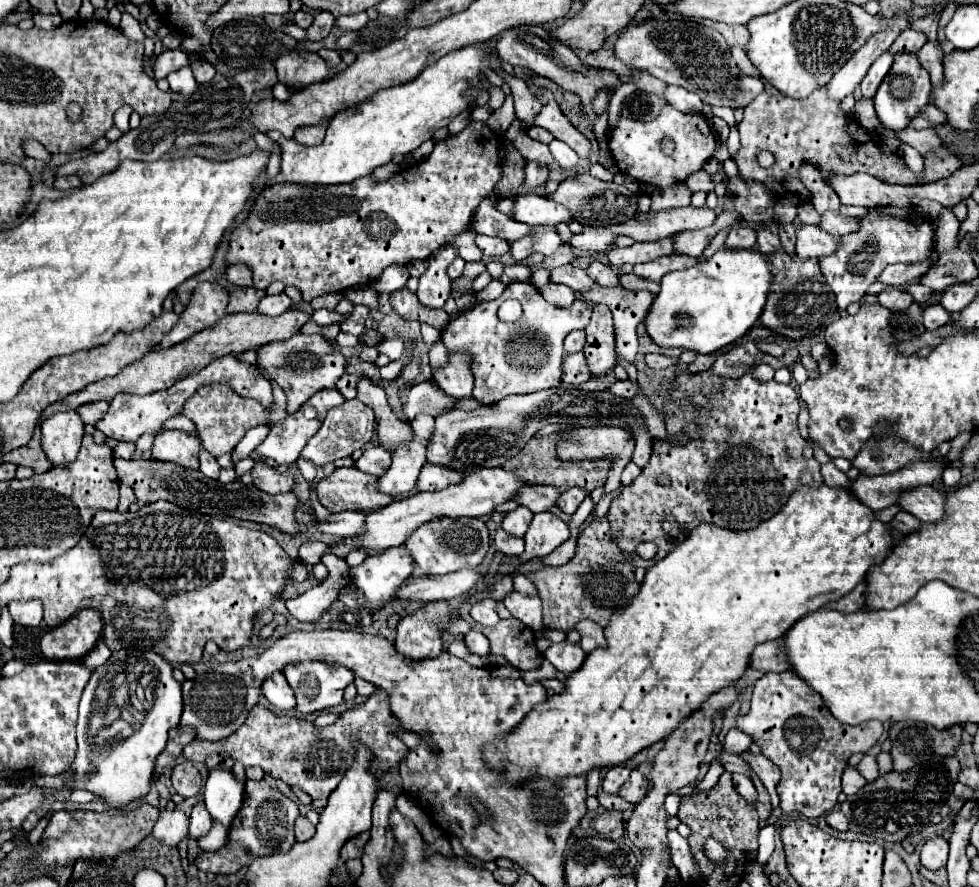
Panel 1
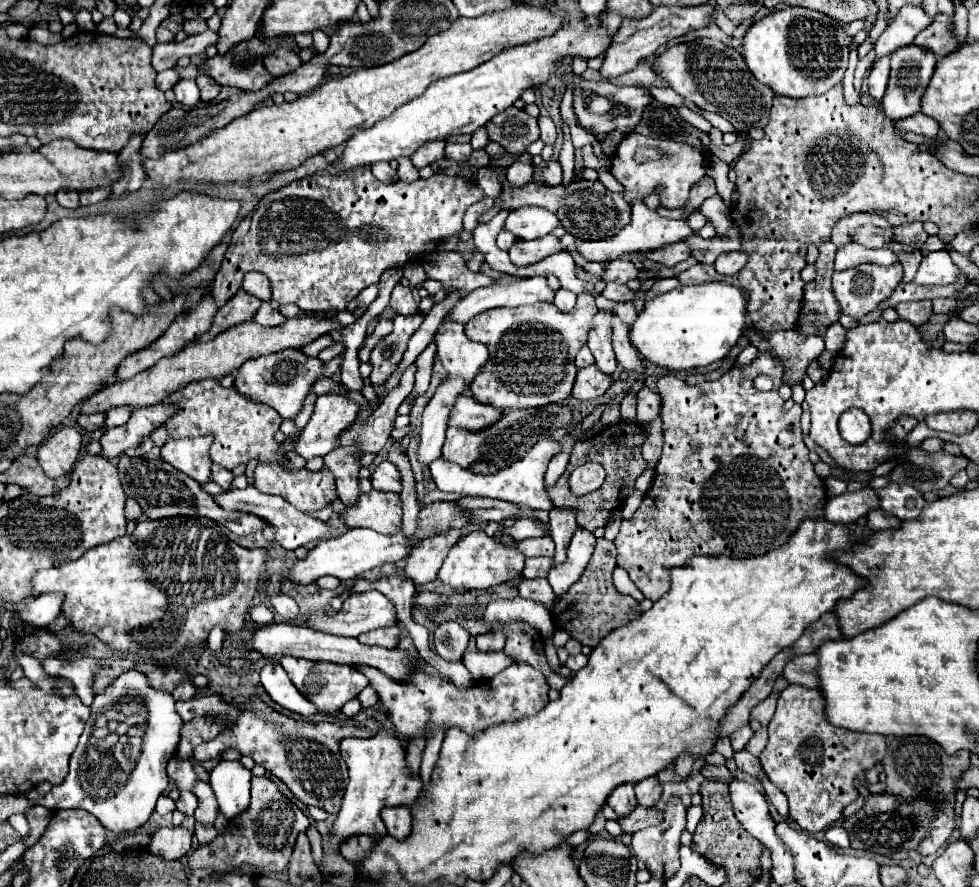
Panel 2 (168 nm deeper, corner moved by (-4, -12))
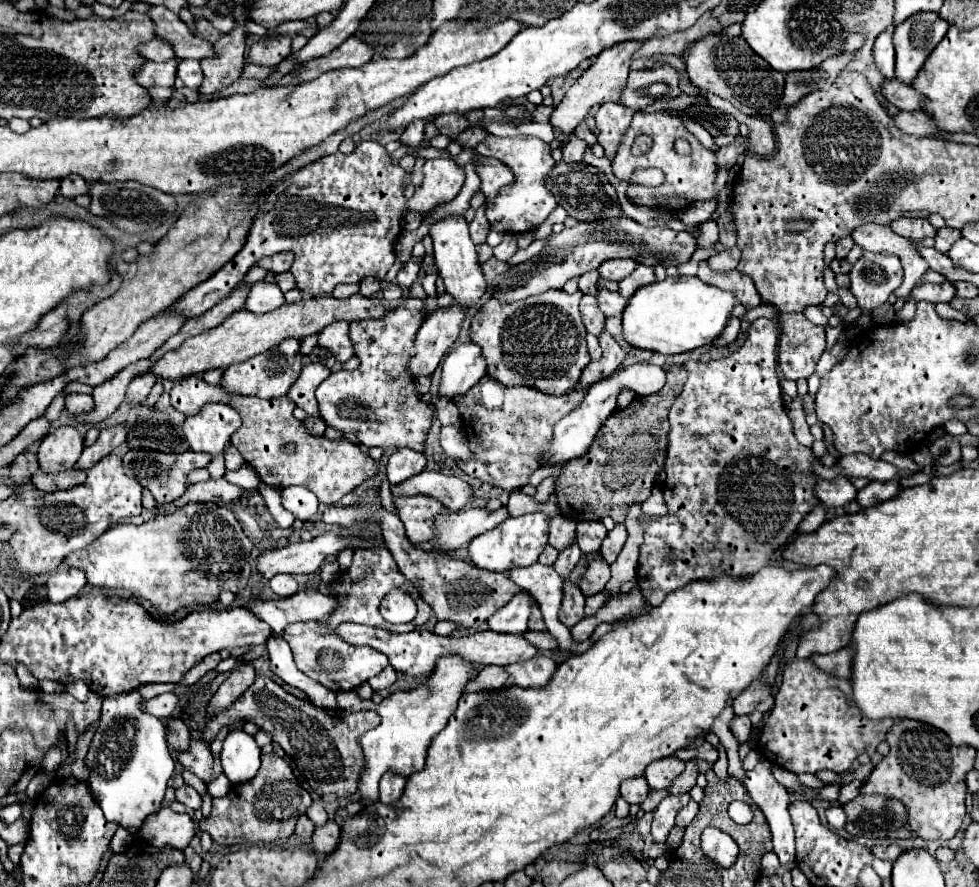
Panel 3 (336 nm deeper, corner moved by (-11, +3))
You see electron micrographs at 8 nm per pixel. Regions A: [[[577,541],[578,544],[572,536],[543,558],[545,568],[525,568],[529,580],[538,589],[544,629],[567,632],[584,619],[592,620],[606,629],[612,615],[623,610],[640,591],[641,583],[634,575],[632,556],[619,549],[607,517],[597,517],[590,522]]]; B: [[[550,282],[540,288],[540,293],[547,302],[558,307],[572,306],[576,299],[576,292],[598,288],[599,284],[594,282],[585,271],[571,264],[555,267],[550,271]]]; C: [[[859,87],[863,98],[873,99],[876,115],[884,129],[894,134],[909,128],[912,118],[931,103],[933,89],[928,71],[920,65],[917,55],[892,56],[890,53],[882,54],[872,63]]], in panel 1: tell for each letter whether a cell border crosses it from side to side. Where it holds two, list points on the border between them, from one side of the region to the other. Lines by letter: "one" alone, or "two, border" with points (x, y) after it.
A: two, border (576, 544), (574, 552), (568, 561), (560, 565), (546, 565)
B: two, border (550, 281), (567, 285), (574, 293)
C: two, border (893, 56), (893, 62), (887, 74), (880, 82), (873, 95), (873, 99)

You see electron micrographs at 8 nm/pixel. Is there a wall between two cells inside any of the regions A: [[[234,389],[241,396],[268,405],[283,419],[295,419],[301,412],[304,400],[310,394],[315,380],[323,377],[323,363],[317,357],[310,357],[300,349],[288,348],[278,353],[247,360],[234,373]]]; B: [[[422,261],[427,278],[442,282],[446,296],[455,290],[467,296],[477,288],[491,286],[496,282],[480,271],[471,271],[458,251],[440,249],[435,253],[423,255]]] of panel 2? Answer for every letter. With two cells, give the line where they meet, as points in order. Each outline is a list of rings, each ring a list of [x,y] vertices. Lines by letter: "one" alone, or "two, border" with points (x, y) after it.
A: one
B: one

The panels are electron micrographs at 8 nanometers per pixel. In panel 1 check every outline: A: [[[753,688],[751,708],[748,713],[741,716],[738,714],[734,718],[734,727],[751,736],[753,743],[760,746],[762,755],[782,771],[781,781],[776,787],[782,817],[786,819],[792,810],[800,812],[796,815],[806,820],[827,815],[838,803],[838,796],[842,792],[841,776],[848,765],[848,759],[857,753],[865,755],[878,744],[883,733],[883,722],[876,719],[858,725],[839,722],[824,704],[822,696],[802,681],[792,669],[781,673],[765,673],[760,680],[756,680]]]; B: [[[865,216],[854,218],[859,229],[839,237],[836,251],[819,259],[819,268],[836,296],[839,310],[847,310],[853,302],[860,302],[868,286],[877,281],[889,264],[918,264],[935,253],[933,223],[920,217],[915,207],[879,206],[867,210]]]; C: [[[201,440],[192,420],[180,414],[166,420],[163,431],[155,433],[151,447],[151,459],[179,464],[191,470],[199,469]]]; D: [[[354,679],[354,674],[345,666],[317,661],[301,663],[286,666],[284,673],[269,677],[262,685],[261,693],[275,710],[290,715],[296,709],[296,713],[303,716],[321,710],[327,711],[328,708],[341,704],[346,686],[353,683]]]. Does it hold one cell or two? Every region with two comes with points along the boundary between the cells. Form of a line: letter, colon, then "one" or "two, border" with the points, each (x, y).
A: one
B: one
C: two, border (163, 430), (182, 429), (196, 435)
D: two, border (283, 673), (287, 684), (293, 692), (295, 708)

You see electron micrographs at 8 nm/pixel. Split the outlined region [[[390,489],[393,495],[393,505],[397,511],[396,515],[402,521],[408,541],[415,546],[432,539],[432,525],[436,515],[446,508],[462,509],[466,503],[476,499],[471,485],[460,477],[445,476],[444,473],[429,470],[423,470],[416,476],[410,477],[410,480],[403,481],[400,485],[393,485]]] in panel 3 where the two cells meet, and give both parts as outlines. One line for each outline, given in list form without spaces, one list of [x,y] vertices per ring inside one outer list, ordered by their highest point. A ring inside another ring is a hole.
[[[423,470],[410,480],[390,487],[392,494],[422,494],[433,497],[446,508],[459,510],[476,495],[469,483],[455,475]]]
[[[392,494],[396,515],[402,521],[408,541],[417,546],[432,539],[434,518],[446,510],[439,501],[422,494]]]

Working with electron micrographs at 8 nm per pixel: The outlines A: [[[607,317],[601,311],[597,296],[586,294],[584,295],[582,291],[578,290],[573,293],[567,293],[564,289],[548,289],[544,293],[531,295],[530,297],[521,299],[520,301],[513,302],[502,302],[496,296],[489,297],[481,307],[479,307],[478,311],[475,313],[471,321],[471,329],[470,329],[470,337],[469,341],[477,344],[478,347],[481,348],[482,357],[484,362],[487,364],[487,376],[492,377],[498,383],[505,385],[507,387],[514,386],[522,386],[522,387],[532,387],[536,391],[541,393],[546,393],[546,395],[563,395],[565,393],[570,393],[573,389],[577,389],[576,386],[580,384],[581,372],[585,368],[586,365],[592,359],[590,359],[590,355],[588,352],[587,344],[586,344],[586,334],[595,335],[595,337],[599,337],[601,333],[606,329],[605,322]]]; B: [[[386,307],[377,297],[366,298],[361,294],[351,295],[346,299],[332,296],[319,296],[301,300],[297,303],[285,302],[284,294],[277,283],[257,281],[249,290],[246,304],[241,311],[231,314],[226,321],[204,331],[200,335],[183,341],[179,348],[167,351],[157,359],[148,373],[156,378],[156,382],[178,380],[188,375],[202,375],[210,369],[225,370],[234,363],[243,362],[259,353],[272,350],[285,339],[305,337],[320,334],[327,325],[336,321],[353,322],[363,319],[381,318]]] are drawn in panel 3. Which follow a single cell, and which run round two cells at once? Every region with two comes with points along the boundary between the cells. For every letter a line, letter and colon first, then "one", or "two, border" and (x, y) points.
A: two, border (584, 295), (579, 302), (579, 314), (587, 333)
B: two, border (285, 302), (265, 313), (253, 312), (243, 308)

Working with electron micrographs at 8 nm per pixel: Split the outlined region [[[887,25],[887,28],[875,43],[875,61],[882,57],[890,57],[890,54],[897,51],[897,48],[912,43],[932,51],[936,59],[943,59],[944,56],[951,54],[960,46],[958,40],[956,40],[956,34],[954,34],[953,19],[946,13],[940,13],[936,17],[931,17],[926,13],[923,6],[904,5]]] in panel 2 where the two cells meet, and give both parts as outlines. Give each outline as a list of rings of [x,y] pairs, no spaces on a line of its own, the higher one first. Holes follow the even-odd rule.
[[[904,5],[893,16],[875,43],[875,61],[882,57],[890,57],[897,48],[912,44],[916,36],[924,28],[932,24],[933,17],[929,16],[923,6]]]
[[[940,13],[933,17],[932,24],[924,28],[913,43],[932,51],[936,59],[943,59],[959,48],[960,44],[956,39],[953,19],[946,13]]]

